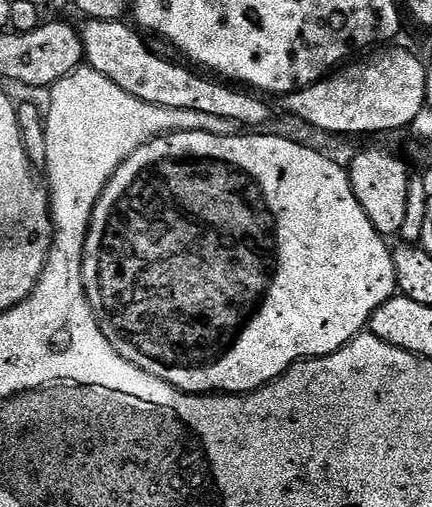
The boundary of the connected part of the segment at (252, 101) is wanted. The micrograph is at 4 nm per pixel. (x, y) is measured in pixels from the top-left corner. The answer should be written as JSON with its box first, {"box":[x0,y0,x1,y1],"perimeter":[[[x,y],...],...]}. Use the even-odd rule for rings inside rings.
{"box":[80,18,264,129],"perimeter":[[[92,18],[83,20],[82,23],[80,32],[85,64],[91,69],[100,71],[104,79],[112,79],[116,87],[127,91],[142,102],[156,106],[207,112],[216,118],[232,119],[248,129],[257,125],[258,113],[262,112],[264,107],[255,94],[242,89],[238,91],[234,89],[235,86],[210,77],[206,79],[186,69],[188,67],[185,64],[178,65],[156,55],[142,41],[140,37],[142,35],[128,23],[127,26],[125,20]]]}

